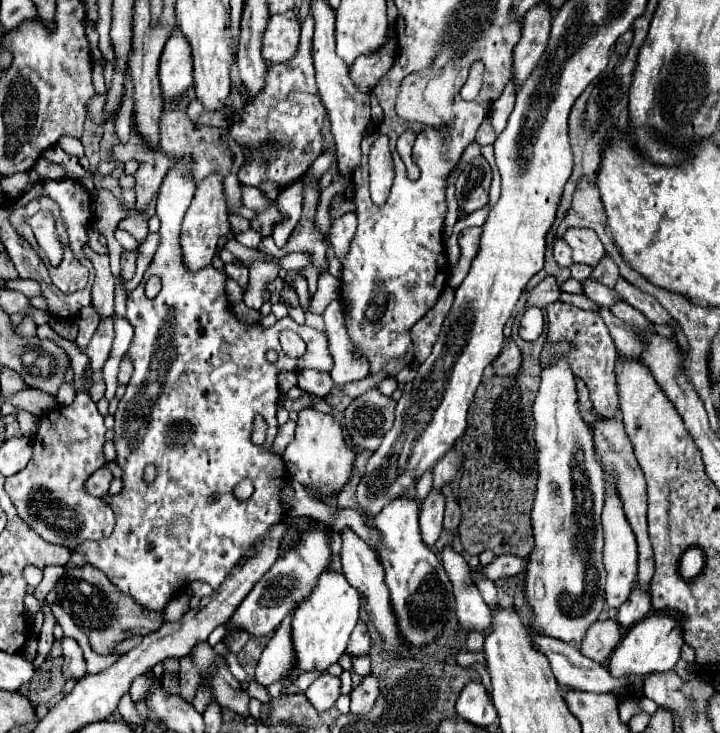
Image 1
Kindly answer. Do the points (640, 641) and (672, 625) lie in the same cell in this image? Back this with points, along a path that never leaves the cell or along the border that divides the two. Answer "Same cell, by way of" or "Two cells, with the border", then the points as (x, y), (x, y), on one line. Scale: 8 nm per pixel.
Same cell, by way of (646, 638)

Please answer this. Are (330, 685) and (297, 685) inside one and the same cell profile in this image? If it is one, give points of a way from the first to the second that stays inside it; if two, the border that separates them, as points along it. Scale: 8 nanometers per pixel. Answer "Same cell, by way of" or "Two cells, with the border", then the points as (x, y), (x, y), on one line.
Two cells, with the border (304, 694), (316, 678), (327, 672)

